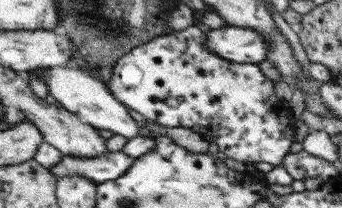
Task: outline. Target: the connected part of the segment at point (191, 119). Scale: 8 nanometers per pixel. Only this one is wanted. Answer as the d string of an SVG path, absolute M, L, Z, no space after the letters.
M197 26L155 37L121 56L112 69L112 78L105 84L128 109L164 127L188 127L196 131L209 143L216 143L225 158L281 166L295 140L293 131L297 120L293 118L289 102L277 97L273 80L261 72L258 64L227 61L209 51L206 41L207 35Z

